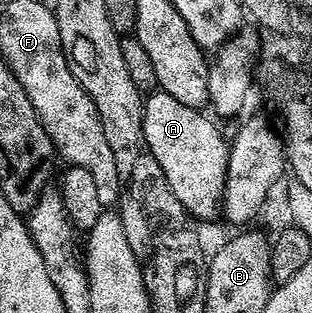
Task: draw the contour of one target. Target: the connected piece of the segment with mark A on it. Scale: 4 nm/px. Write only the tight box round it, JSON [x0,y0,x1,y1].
[143,89,229,220]

